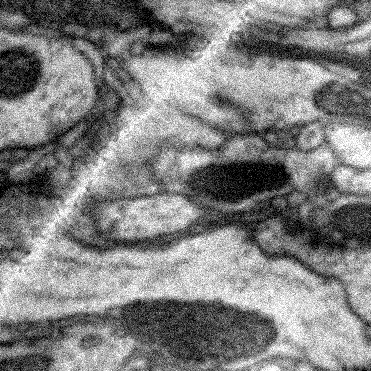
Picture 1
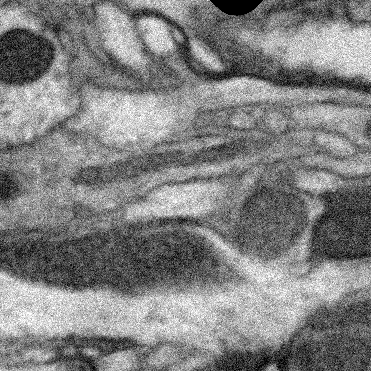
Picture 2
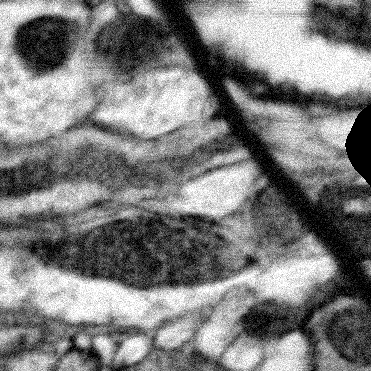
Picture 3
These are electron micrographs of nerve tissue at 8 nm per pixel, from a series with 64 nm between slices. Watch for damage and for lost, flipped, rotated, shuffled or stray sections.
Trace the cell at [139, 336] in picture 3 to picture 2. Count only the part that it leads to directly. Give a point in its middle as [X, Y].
[114, 365]

